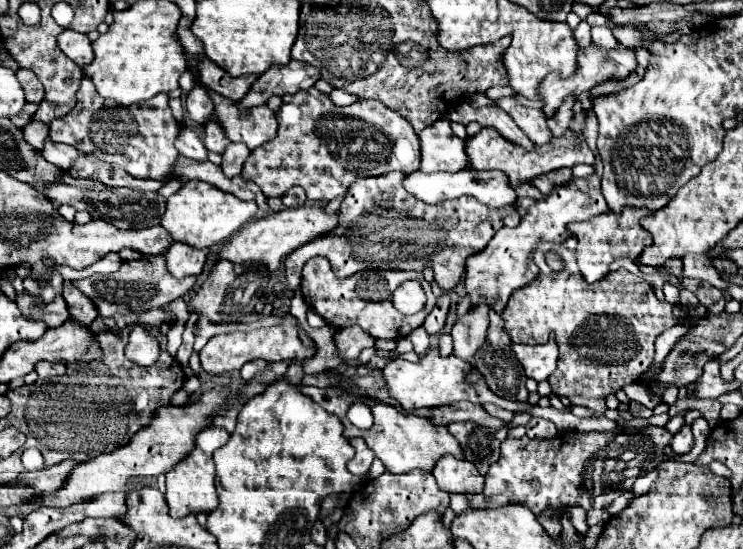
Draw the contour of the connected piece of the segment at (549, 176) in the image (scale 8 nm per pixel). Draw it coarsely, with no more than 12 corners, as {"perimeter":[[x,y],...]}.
{"perimeter":[[550,171],[546,175],[534,177],[532,185],[540,193],[550,193],[558,181],[560,171]]}

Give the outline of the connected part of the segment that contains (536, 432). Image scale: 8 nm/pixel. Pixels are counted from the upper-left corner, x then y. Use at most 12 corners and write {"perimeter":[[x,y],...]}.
{"perimeter":[[532,417],[526,425],[530,439],[552,439],[558,429],[552,421]]}

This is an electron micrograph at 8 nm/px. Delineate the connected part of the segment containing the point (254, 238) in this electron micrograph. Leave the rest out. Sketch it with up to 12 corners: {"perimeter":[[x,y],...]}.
{"perimeter":[[320,205],[246,223],[218,259],[276,271],[294,249],[330,235],[338,213]]}

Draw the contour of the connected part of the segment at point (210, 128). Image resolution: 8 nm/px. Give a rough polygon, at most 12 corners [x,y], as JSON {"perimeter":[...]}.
{"perimeter":[[216,121],[206,125],[204,145],[208,151],[224,153],[230,141],[222,137]]}

